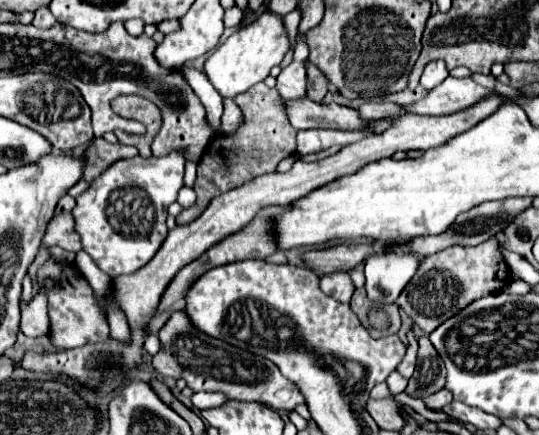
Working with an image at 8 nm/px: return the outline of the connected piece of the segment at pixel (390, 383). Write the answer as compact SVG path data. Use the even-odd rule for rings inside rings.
M396 370L386 379L387 386L391 395L395 396L403 392L407 386L408 380L402 377Z

